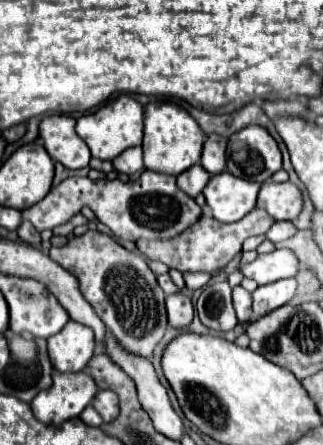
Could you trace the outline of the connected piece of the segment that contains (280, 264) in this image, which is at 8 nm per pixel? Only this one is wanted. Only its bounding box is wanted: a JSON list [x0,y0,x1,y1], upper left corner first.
[243,248,299,286]

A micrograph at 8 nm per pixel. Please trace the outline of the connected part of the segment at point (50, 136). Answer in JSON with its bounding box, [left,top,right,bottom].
[39,116,91,170]

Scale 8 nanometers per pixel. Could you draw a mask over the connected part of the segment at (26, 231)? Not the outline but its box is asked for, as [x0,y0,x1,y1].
[17,222,41,246]

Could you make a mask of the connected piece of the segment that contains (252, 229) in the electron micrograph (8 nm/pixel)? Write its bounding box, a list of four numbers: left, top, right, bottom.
[135,208,275,272]

